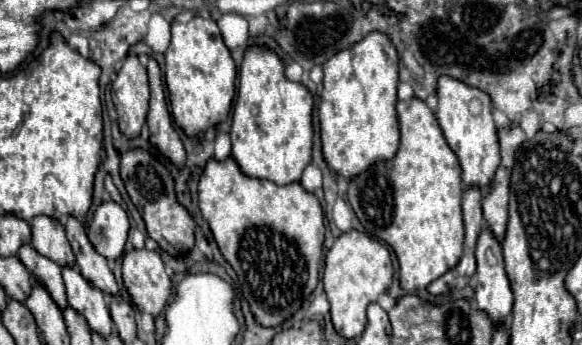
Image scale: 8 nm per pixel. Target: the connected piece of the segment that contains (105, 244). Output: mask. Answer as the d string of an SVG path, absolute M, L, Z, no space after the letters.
M113 200L101 202L97 206L93 220L87 228L91 244L107 260L119 258L123 254L127 232L129 232L129 216Z

